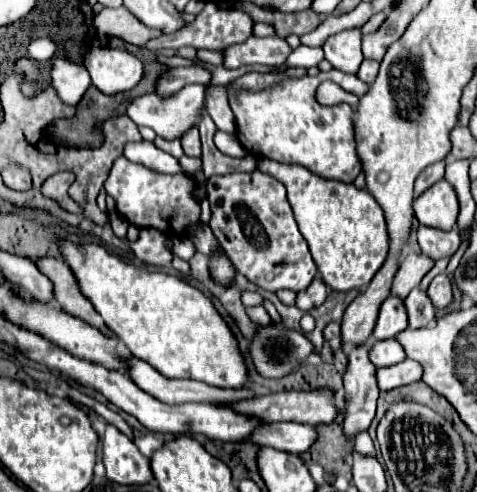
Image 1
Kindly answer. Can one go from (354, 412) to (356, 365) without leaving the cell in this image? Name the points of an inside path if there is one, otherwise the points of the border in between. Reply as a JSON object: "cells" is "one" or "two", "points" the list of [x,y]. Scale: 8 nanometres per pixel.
{"cells":"one","points":[[361,387]]}

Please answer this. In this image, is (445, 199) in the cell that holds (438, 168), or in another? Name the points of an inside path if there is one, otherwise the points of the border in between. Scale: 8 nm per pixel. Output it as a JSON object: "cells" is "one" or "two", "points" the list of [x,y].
{"cells":"two","points":[[417,197],[420,197],[429,187],[442,181],[444,178]]}

